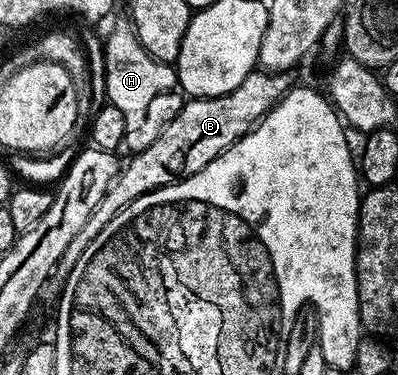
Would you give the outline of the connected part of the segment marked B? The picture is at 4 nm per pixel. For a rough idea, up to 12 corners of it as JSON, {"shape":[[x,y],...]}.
{"shape":[[254,71],[186,100],[133,153],[53,269],[64,286],[91,239],[132,201],[203,171],[289,92]]}

